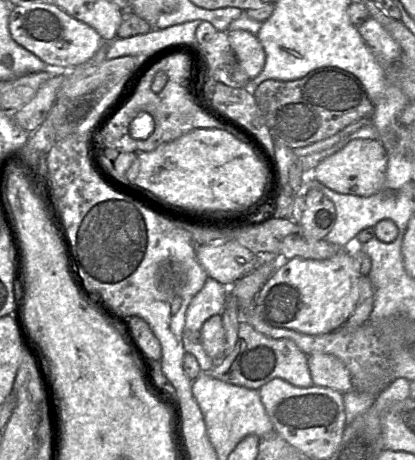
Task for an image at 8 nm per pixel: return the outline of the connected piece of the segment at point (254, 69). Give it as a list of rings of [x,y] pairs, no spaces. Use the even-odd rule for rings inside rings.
[[[245,30],[227,32],[230,45],[250,79],[257,77],[265,64],[265,51],[257,35]]]

